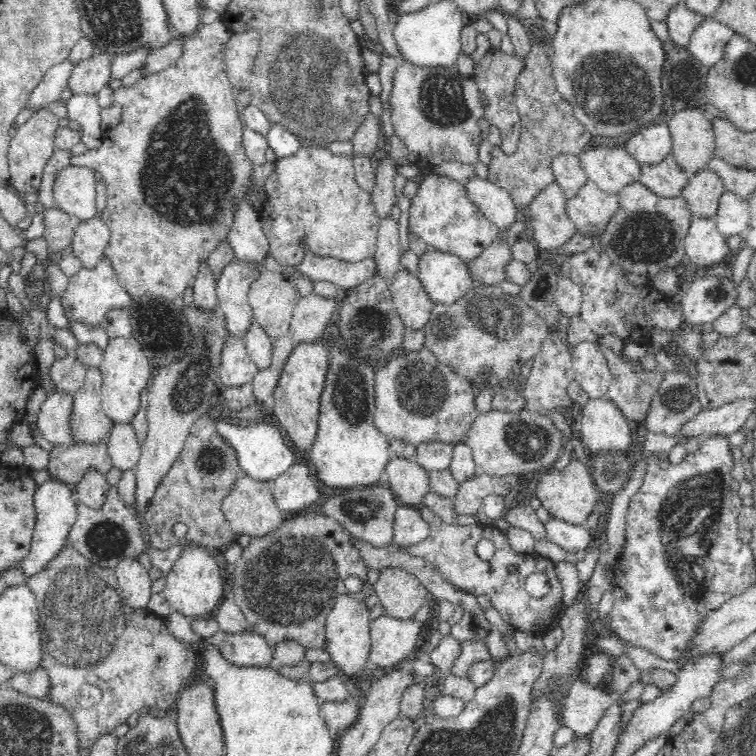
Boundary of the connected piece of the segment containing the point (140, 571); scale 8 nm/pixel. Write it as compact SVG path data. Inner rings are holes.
M138 557L120 560L114 570L127 606L140 610L147 608L152 595L152 582L149 571L138 562Z

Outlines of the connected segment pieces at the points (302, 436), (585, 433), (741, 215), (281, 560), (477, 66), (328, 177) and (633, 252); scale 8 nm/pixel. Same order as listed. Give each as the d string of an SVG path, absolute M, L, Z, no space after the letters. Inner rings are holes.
M300 342L290 351L277 385L273 390L275 398L274 416L286 430L291 442L298 448L308 452L317 433L319 415L319 398L323 389L327 369L327 347L323 342Z
M589 398L582 407L580 439L589 453L616 448L631 452L634 429L612 398Z
M730 190L722 194L716 214L711 218L713 226L724 236L742 235L750 220L748 202Z
M300 512L296 518L284 520L282 526L263 537L253 538L244 548L243 556L233 566L230 580L229 597L233 597L246 617L247 628L260 633L274 648L283 641L298 641L305 648L326 648L325 620L334 608L340 594L348 593L344 580L360 578L362 590L354 597L365 599L375 592L375 586L368 580L368 568L364 565L356 548L348 543L350 532L342 528L338 520L322 513Z
M493 50L484 54L480 61L475 62L472 76L479 90L484 94L484 98L486 98L484 118L490 125L499 129L502 140L500 148L508 156L514 154L520 148L520 118L513 98L516 78L522 72L522 67L524 67L522 57L508 56L500 50Z
M302 143L291 155L285 157L277 157L276 176L278 176L278 184L274 188L274 192L269 195L270 208L272 212L292 212L292 214L262 214L257 215L263 224L263 229L269 240L269 246L278 246L278 254L296 254L294 260L282 264L284 266L295 266L300 264L304 258L304 251L300 252L301 242L310 244L314 242L314 246L318 244L326 244L326 248L316 248L316 255L327 257L336 257L346 259L346 261L359 261L368 255L374 256L377 247L377 236L381 224L381 218L378 216L376 206L373 204L371 194L364 188L360 187L355 175L355 164L348 156L334 154L328 146L318 145L317 143ZM290 246L298 246L298 250L294 252L294 248Z
M634 182L626 184L617 193L619 202L614 214L609 218L606 228L596 238L599 246L607 257L617 266L624 266L624 255L626 255L626 270L630 270L636 276L652 278L664 268L673 269L685 255L685 236L688 234L691 219L694 218L687 201L683 197L664 198L658 196L646 187Z

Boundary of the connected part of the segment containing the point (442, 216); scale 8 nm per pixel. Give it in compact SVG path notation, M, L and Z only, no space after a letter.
M430 174L423 176L418 193L409 207L409 232L422 238L428 246L457 254L463 261L476 258L492 241L498 240L498 227L470 200L461 186L452 177Z

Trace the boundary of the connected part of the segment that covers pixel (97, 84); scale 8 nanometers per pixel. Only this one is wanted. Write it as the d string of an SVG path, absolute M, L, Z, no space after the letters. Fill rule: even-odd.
M98 53L72 69L66 88L76 94L100 94L111 80L112 62L108 53Z

